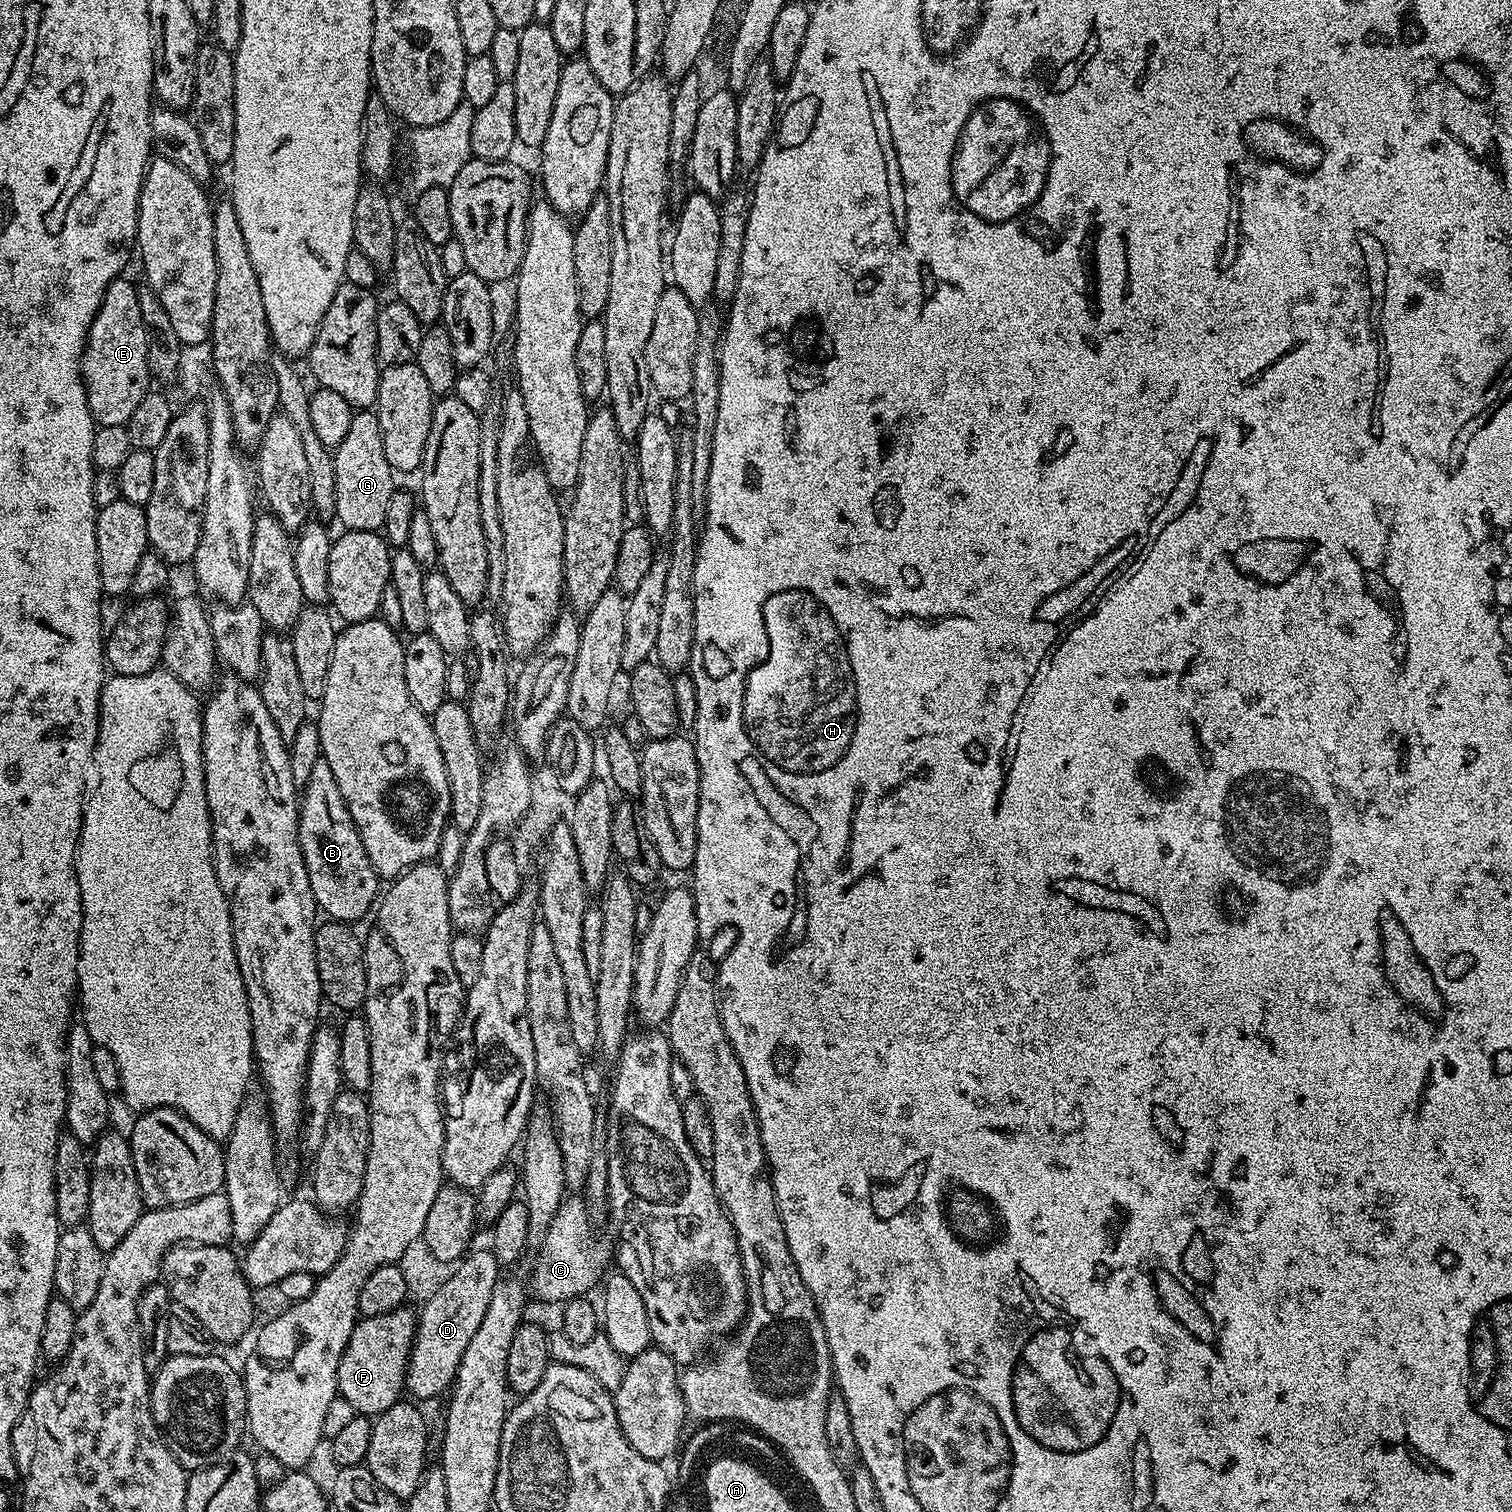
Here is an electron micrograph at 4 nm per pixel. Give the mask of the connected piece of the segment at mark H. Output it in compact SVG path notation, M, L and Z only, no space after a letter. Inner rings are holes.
M776 588L776 592L768 592L764 604L760 604L760 628L764 628L764 656L756 664L748 664L744 688L740 688L740 728L744 728L744 740L752 744L752 756L764 768L776 768L776 772L800 776L800 780L828 776L828 772L836 772L848 760L848 752L856 744L856 728L860 728L860 680L856 680L848 636L844 636L836 612L812 588ZM772 668L780 676L772 676Z

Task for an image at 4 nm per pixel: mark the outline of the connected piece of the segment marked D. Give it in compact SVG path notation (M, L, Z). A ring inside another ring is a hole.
M487 1247L478 1248L469 1251L454 1270L449 1271L438 1292L425 1299L422 1304L424 1309L419 1309L406 1377L407 1391L412 1391L417 1401L432 1400L440 1395L443 1397L451 1389L462 1354L466 1354L470 1338L474 1338L478 1326L482 1326L486 1306L490 1306L490 1298L494 1298L494 1286L502 1279L502 1266L492 1251Z

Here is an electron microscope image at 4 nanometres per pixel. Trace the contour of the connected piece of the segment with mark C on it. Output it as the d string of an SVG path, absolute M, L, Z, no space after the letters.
M565 1199L558 1214L554 1214L554 1222L550 1222L550 1230L546 1230L546 1238L535 1253L536 1265L532 1268L530 1288L536 1291L540 1300L567 1302L583 1297L596 1283L599 1285L609 1271L608 1252L603 1242L596 1237L597 1229L589 1205L583 1199L580 1200Z

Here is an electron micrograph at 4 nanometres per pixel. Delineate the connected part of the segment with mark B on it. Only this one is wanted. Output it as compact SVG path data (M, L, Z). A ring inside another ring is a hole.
M323 758L311 771L309 781L302 789L298 807L300 849L306 862L310 890L316 899L317 909L336 922L360 920L368 911L369 915L377 903L382 880L366 854L366 846L362 846L360 829L354 826L350 810L338 790L338 782L334 782L334 774L330 774L330 766Z

